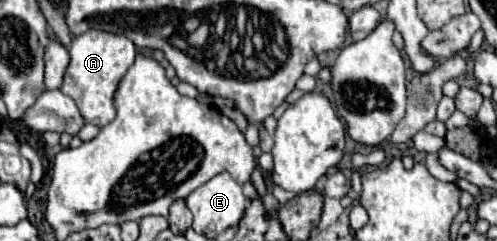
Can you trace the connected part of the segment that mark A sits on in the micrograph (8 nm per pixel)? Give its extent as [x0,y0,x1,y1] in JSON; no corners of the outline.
[61,30,137,128]

